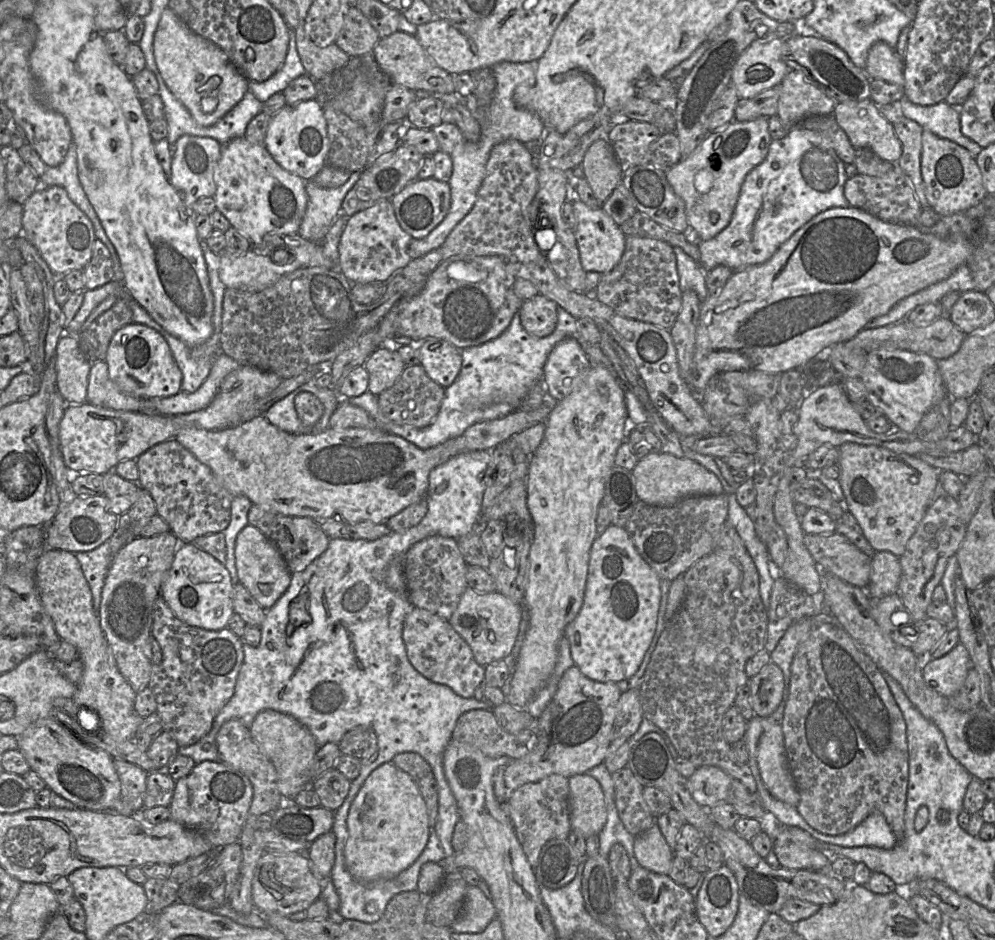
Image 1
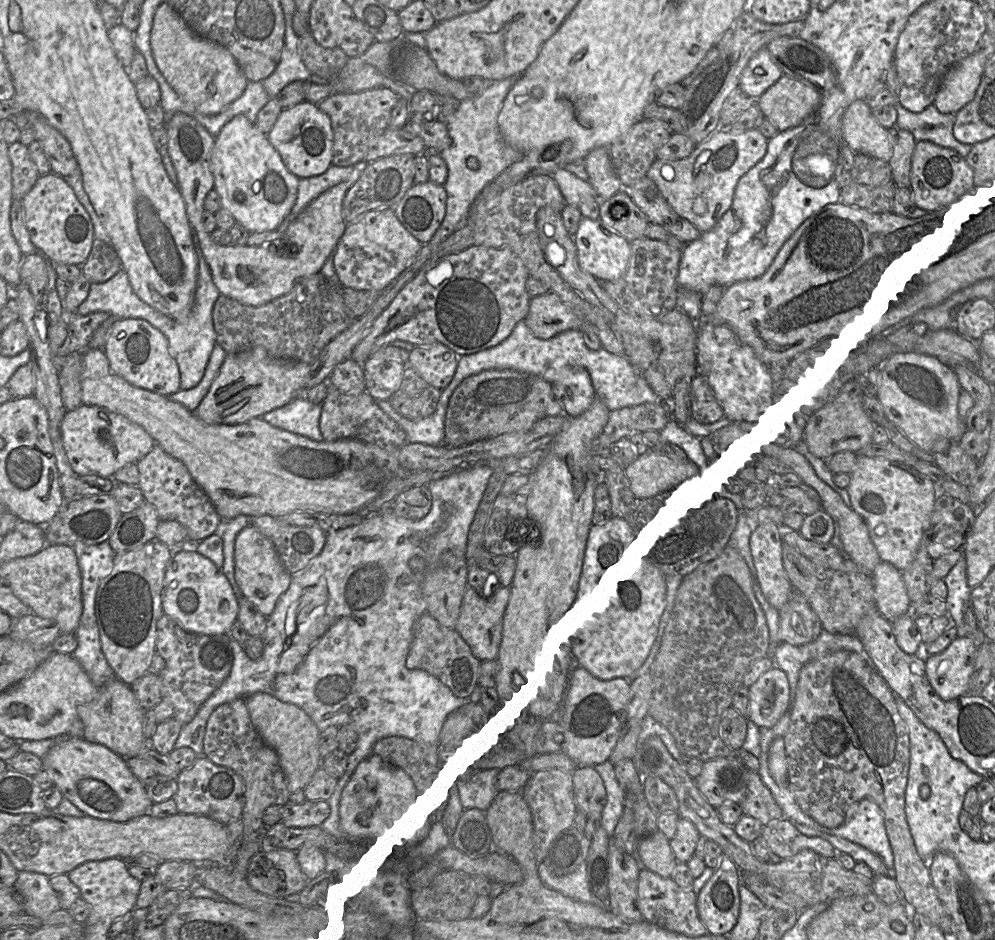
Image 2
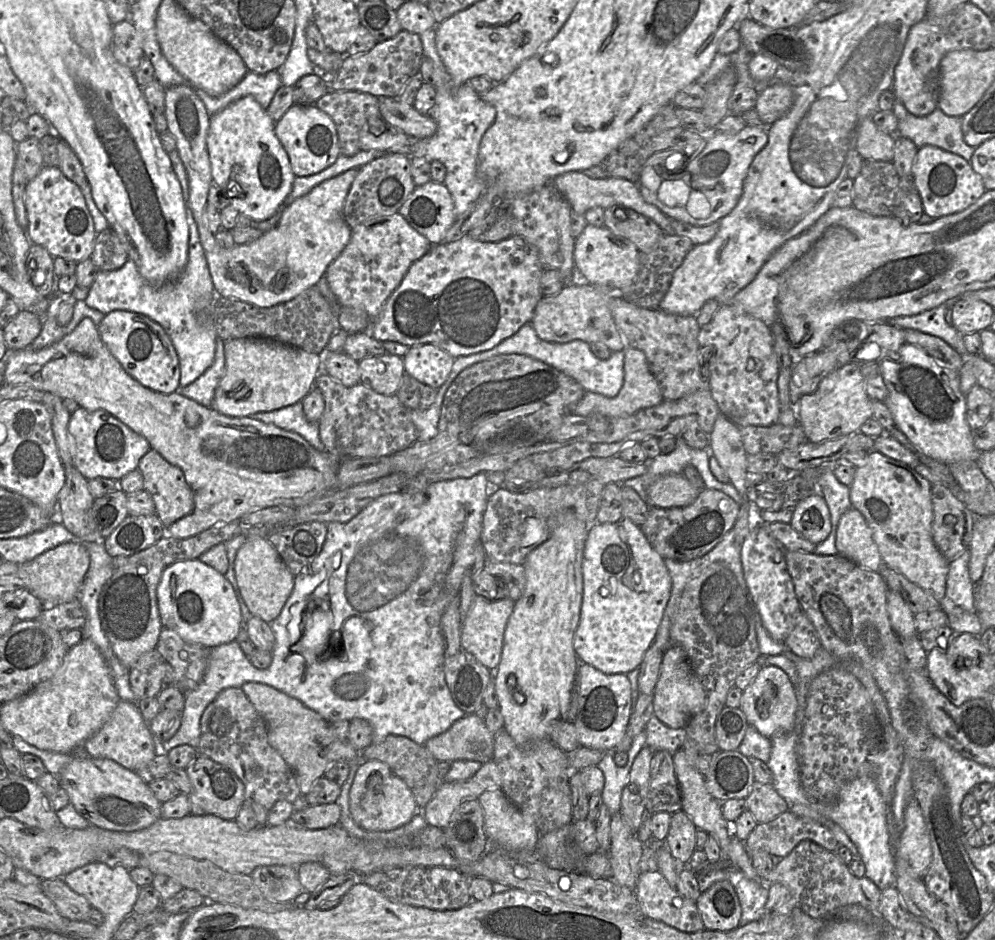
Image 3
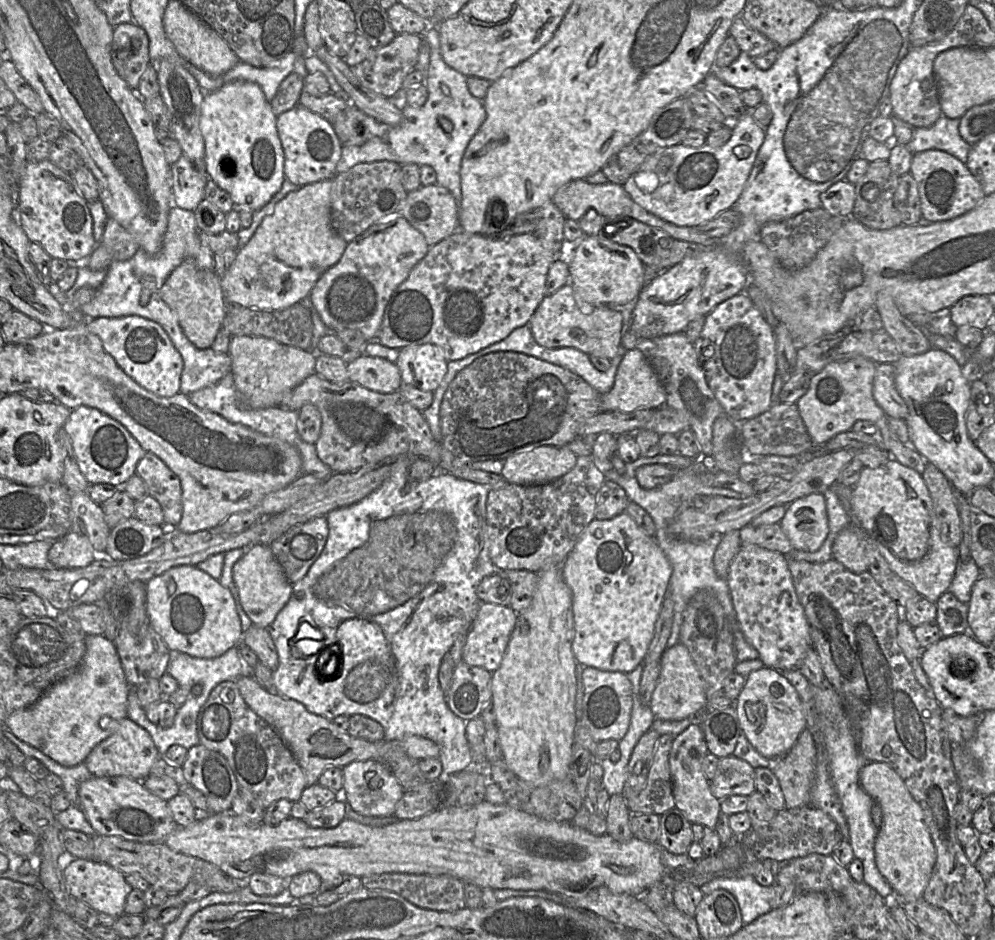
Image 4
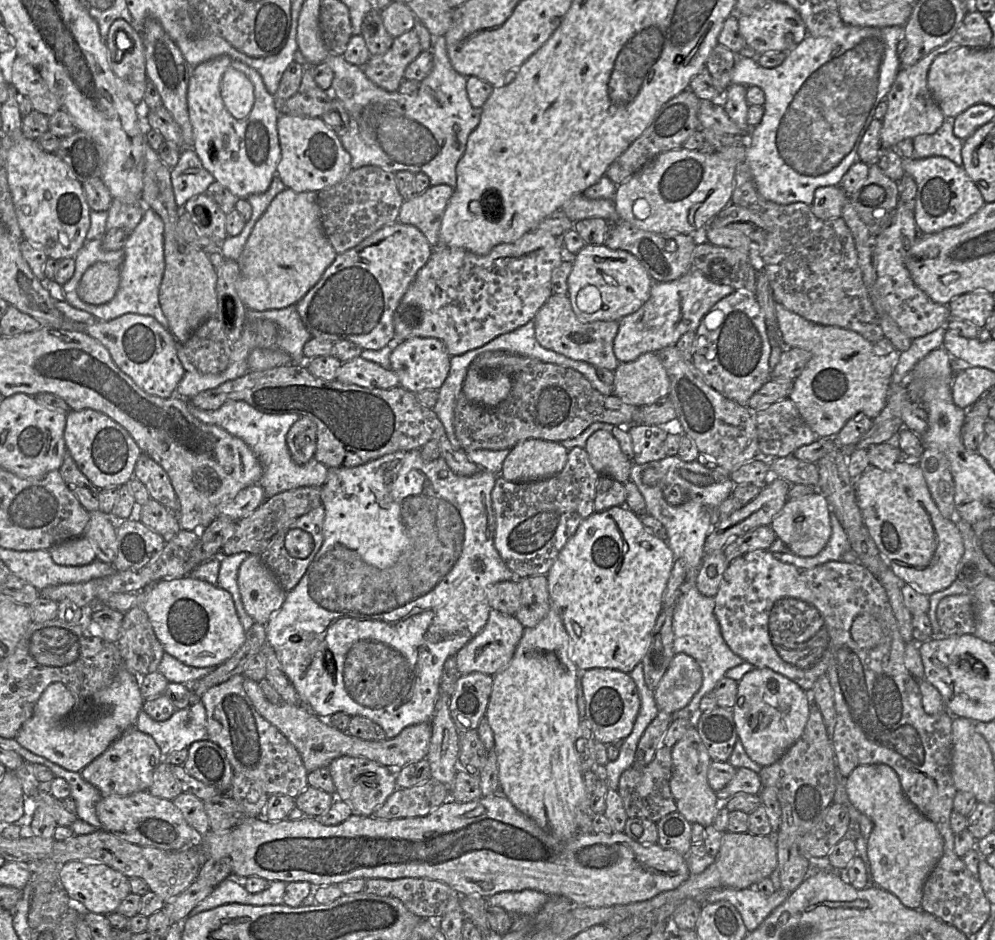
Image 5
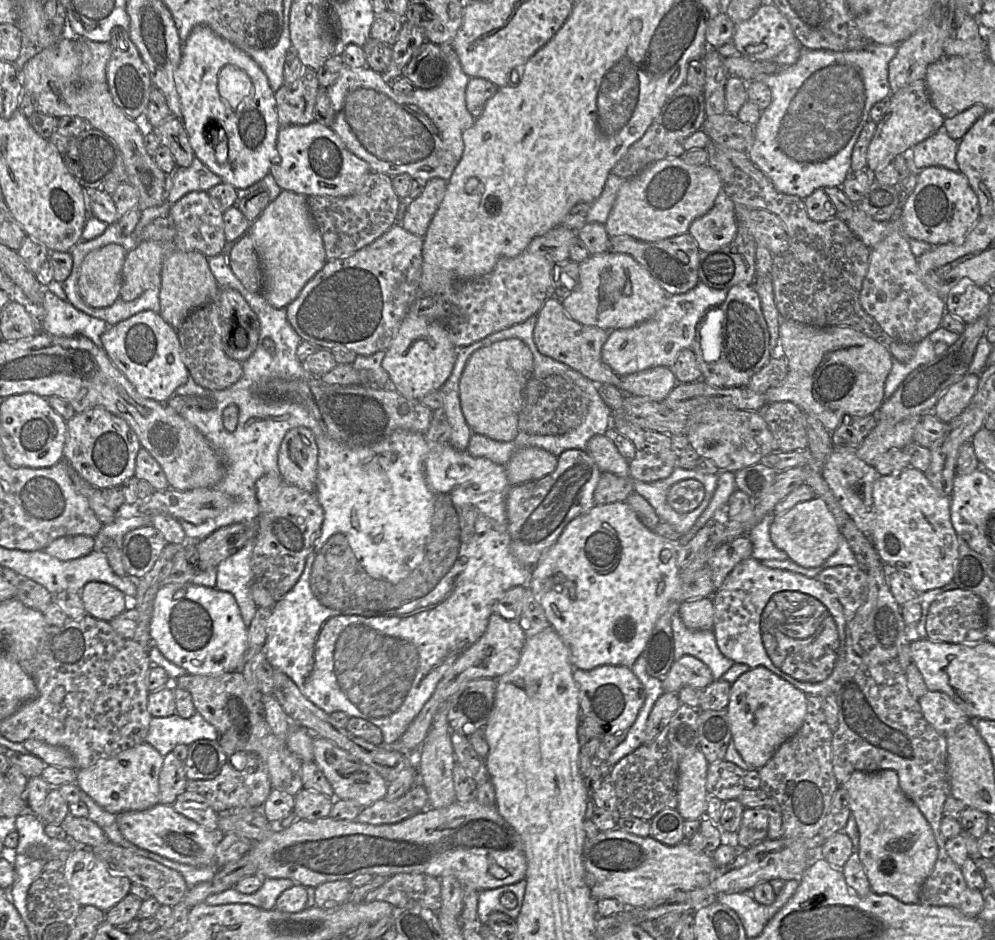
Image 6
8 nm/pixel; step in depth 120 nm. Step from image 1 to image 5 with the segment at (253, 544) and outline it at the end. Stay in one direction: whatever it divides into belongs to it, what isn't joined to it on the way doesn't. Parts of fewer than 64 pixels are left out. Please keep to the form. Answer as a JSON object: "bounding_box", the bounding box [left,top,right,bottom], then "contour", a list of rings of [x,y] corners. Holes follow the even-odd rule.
{"bounding_box":[238,554,287,625],"contour":[[[249,554],[242,562],[238,586],[246,612],[263,625],[279,611],[287,596],[287,591],[264,564],[261,555]]]}

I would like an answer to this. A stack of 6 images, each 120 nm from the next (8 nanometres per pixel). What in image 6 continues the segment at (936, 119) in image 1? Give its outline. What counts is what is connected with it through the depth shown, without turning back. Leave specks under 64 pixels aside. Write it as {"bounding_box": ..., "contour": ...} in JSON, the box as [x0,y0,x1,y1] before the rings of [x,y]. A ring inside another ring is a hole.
{"bounding_box":[912,125,959,172],"contour":[[[944,125],[931,137],[912,149],[912,167],[920,171],[927,167],[943,167],[959,172],[956,154],[959,141],[949,137]]]}

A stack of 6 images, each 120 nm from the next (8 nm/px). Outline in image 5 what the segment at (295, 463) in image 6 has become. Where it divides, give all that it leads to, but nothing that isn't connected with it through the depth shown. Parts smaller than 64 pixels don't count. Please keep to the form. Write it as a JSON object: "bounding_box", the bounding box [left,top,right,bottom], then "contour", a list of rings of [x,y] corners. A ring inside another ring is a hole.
{"bounding_box":[286,416,317,465],"contour":[[[302,416],[289,429],[286,443],[293,461],[303,465],[314,458],[317,427],[308,417]]]}

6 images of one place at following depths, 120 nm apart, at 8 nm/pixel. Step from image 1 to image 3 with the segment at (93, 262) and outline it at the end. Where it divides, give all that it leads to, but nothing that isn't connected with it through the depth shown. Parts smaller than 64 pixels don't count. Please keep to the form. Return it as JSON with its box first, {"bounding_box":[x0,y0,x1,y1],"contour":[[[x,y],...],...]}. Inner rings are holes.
{"bounding_box":[89,227,129,271],"contour":[[[110,227],[96,234],[93,252],[89,258],[99,271],[117,270],[129,260],[123,243]]]}

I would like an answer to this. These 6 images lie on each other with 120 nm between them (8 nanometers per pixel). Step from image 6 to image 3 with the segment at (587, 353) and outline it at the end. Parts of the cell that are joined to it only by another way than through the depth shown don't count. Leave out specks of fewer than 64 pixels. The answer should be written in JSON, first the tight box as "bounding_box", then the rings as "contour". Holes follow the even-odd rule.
{"bounding_box":[530,279,625,353],"contour":[[[575,279],[557,294],[542,297],[534,309],[530,324],[538,337],[547,342],[567,343],[582,340],[588,344],[603,343],[612,353],[624,350],[625,340],[617,329],[609,308],[609,300],[616,294],[620,293]]]}

